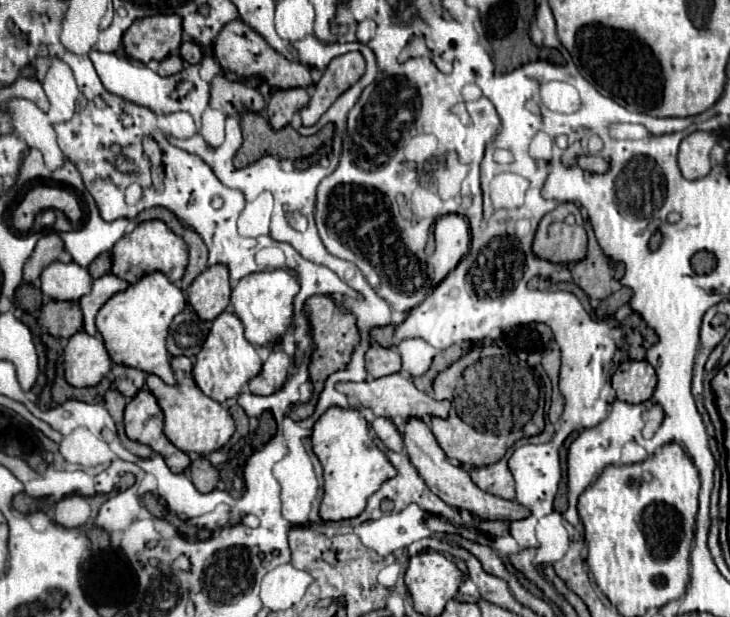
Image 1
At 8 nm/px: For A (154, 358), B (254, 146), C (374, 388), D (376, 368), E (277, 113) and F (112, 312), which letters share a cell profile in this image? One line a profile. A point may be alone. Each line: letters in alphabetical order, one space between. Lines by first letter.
A F
B
C
D
E

